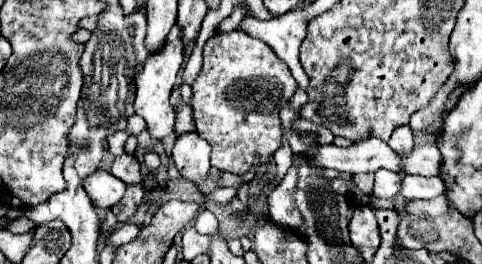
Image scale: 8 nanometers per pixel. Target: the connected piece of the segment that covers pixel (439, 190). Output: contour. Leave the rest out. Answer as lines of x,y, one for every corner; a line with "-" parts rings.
405,176
401,192
405,198
411,198
411,200
431,200
445,194
445,184
441,178

